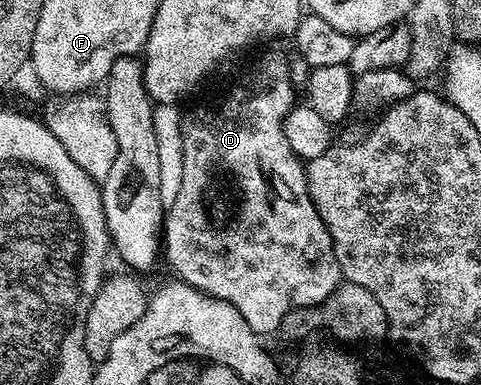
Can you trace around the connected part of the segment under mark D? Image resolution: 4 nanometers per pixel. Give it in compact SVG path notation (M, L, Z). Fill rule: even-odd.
M264 53L248 69L248 74L237 85L228 89L228 94L221 101L213 105L200 105L183 114L180 119L180 131L182 133L182 188L178 195L174 195L174 203L167 206L164 215L164 227L162 230L162 257L168 260L168 265L173 269L175 276L187 285L193 285L196 289L216 297L220 301L230 303L238 311L238 315L256 332L257 335L264 333L276 333L279 330L282 319L290 315L296 309L321 305L326 298L336 290L342 281L342 270L336 261L334 247L318 211L308 194L308 174L306 165L296 152L290 147L284 130L284 115L292 110L297 104L298 93L290 83L287 70L287 56L280 53Z

